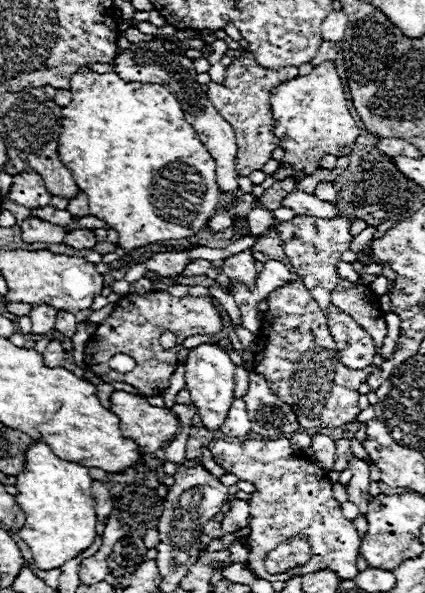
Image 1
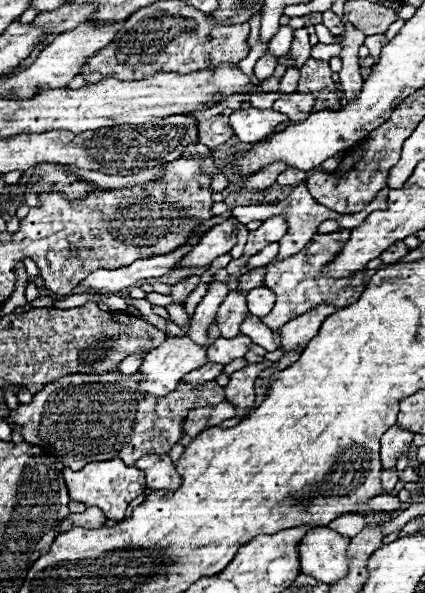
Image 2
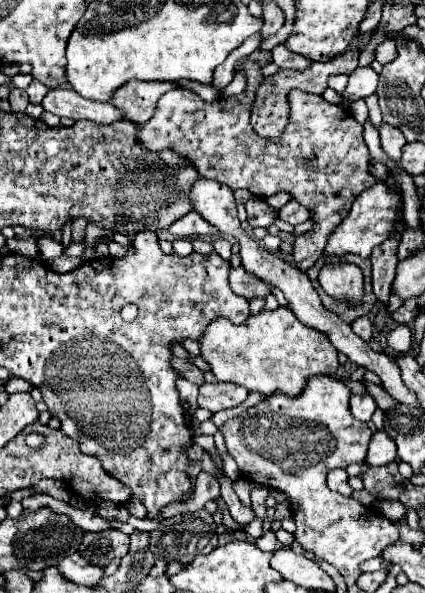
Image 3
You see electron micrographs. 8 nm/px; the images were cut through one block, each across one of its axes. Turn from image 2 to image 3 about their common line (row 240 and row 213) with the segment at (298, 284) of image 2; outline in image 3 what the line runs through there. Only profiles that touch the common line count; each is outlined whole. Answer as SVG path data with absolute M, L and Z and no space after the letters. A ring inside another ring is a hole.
M244 62L242 72L248 76L246 92L242 92L240 96L222 96L220 100L210 104L188 88L174 88L166 92L160 98L152 120L140 126L136 140L150 152L160 152L170 148L172 152L190 160L200 176L216 180L228 186L230 190L244 188L260 198L268 198L276 192L292 194L294 200L298 200L304 208L310 210L310 220L314 222L314 228L306 234L296 236L294 242L294 245L297 245L297 253L293 253L294 261L298 269L306 272L322 256L322 248L326 246L328 236L342 222L346 212L350 212L350 206L356 200L356 196L360 196L362 190L376 184L376 178L368 172L370 156L366 142L362 138L362 124L356 122L350 112L338 108L336 104L326 102L318 94L290 90L288 94L290 122L286 124L284 134L278 140L266 140L258 136L250 126L250 90L258 90L260 86L260 66L258 62Z

